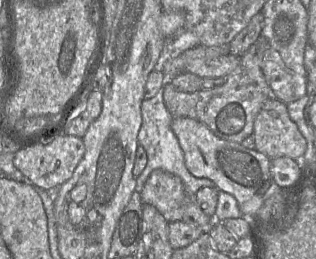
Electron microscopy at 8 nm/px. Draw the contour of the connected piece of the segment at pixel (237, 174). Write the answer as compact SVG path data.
M173 118L171 129L177 137L188 171L196 178L211 180L219 191L232 195L236 199L243 217L249 219L251 234L256 227L269 226L285 214L289 205L288 192L284 191L273 180L270 173L271 159L265 154L256 149L248 149L241 143L220 139L205 124L192 118Z

